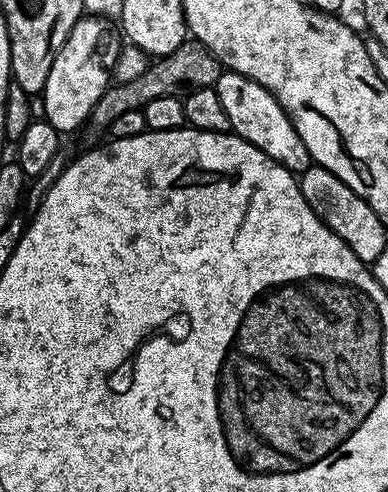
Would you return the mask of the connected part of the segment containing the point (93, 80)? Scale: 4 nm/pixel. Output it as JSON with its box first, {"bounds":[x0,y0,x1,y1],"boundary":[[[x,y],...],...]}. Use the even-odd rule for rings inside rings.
{"bounds":[41,17,109,133],"boundary":[[[84,17],[73,25],[65,45],[57,53],[53,61],[53,69],[49,69],[49,81],[45,81],[45,89],[41,93],[43,111],[46,122],[52,123],[60,133],[75,131],[84,122],[90,120],[91,110],[97,105],[109,86],[109,63],[103,60],[103,38],[107,31],[104,24],[95,17]]]}

